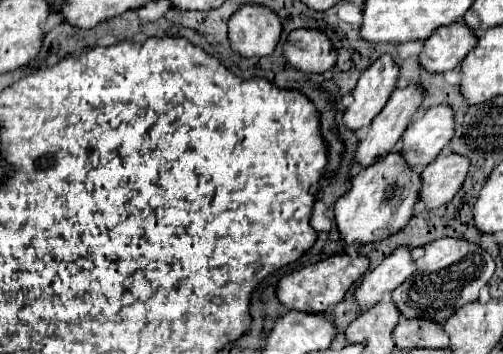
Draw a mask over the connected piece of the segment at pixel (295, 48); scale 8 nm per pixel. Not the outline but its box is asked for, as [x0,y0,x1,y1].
[283,28,337,72]

